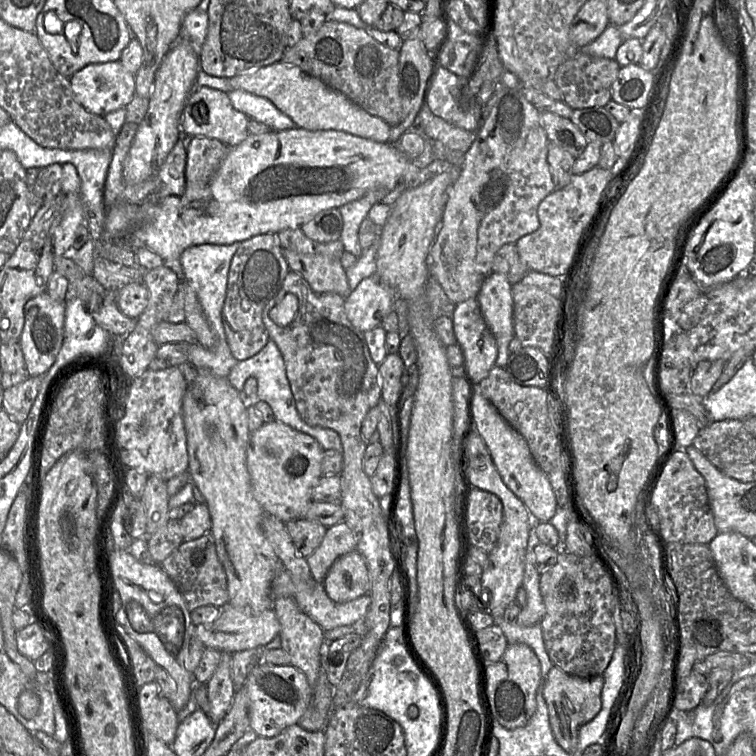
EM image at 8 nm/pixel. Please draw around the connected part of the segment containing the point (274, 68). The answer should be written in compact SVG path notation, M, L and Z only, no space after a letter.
M281 61L229 79L233 90L241 89L269 99L289 116L296 127L307 130L338 130L375 142L389 142L390 126L381 118L369 114L343 93L308 75L298 66Z

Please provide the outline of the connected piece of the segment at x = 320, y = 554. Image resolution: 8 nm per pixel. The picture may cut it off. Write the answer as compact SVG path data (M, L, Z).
M342 521L332 527L328 527L321 545L306 559L313 579L318 583L323 583L333 563L340 556L356 550L356 544L353 531L345 522Z

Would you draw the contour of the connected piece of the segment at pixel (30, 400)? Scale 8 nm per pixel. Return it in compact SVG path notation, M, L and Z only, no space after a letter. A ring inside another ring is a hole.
M29 376L25 381L3 391L2 409L20 425L27 419L38 395L40 376Z

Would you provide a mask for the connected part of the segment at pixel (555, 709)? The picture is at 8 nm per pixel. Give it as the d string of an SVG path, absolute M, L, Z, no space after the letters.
M553 666L549 671L544 687L544 698L554 738L566 752L576 753L580 728L592 721L600 712L603 685L603 675L580 678L567 674L557 666Z

